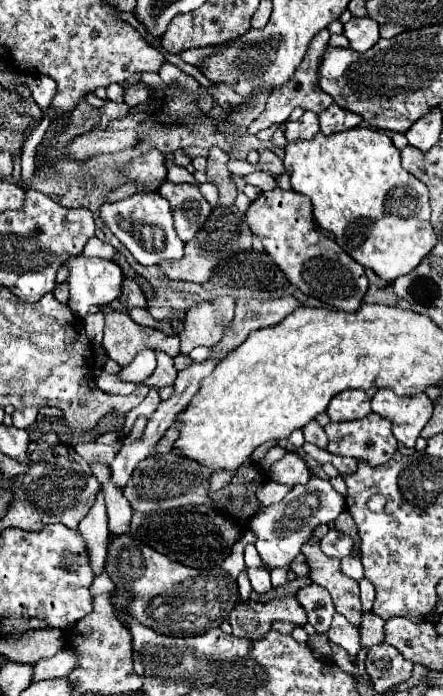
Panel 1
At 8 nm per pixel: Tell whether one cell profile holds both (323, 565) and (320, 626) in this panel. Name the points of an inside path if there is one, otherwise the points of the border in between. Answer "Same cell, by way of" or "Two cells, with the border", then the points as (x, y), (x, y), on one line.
Two cells, with the border (312, 583), (318, 584), (319, 586), (322, 586), (324, 589), (327, 589), (329, 591), (329, 594), (331, 595), (331, 598), (334, 602), (335, 612)

